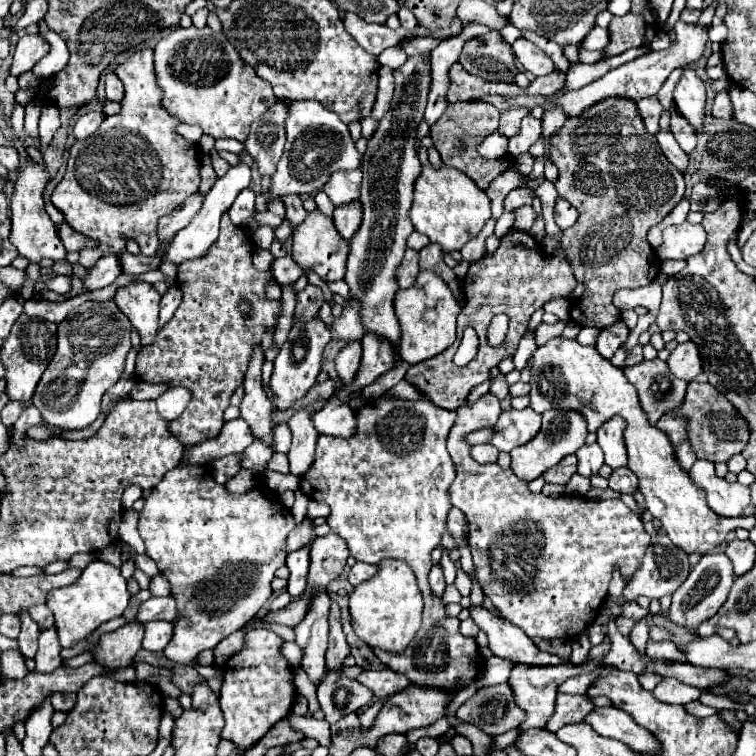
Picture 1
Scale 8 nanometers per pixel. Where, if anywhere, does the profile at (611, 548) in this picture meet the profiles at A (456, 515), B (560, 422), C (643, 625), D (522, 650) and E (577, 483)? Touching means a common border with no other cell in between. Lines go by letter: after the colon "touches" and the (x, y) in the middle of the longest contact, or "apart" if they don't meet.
A: touches (465, 517)
B: touches (517, 476)
C: apart
D: touches (514, 624)
E: touches (574, 494)

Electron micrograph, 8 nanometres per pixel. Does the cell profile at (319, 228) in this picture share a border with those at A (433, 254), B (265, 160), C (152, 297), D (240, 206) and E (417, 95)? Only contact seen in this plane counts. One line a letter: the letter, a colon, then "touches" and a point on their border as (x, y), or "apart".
A: apart
B: apart
C: apart
D: apart
E: touches (347, 259)

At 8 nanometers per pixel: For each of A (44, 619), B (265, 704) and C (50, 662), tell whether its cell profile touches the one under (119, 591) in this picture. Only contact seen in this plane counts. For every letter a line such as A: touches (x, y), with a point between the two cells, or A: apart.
A: touches (52, 613)
B: apart
C: touches (57, 636)

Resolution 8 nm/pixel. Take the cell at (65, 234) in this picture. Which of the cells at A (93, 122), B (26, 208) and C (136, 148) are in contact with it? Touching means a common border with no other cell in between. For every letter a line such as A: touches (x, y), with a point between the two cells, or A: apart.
A: apart
B: touches (61, 242)
C: touches (84, 235)

